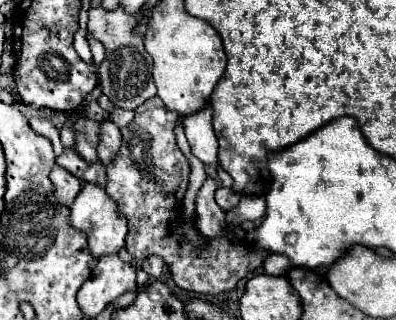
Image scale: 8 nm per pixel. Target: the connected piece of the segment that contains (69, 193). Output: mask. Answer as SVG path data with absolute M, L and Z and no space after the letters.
M54 165L52 167L52 173L50 173L50 179L54 183L54 197L64 203L64 205L70 205L74 201L74 197L78 195L78 191L82 189L82 183L80 179L76 179L70 171L66 171L64 167L60 165Z

